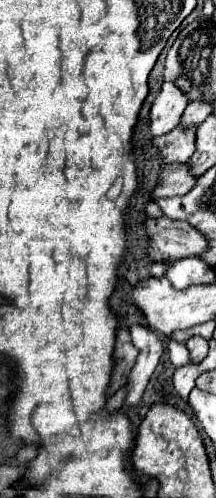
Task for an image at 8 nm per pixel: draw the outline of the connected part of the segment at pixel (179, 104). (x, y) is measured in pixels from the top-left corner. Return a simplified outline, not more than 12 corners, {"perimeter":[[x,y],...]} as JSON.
{"perimeter":[[165,82],[151,106],[151,136],[179,124],[189,98]]}

